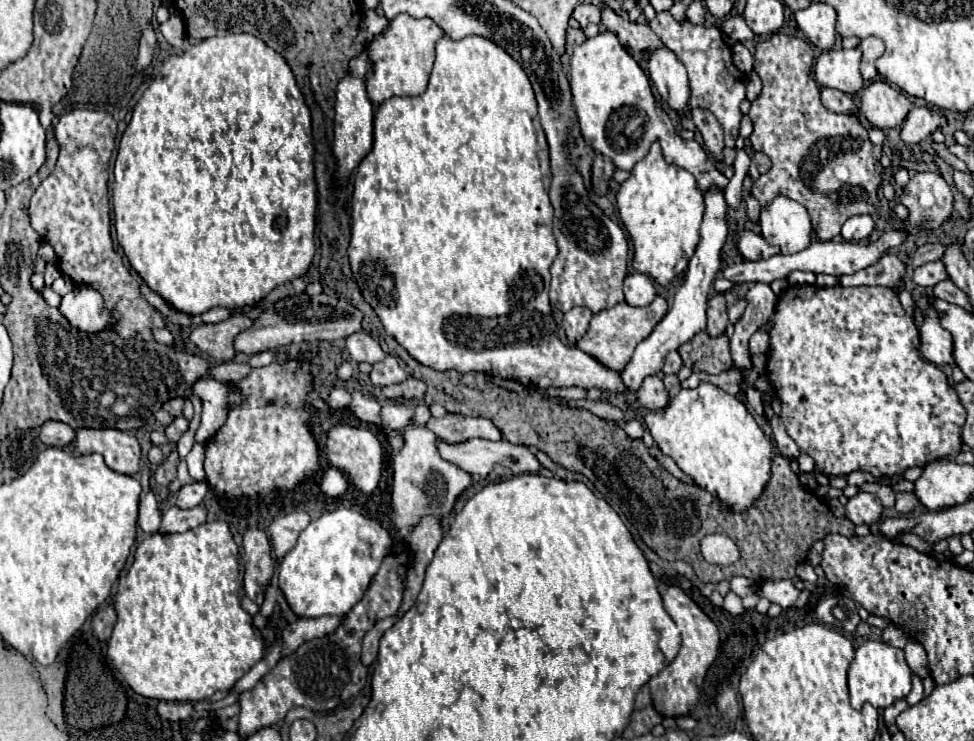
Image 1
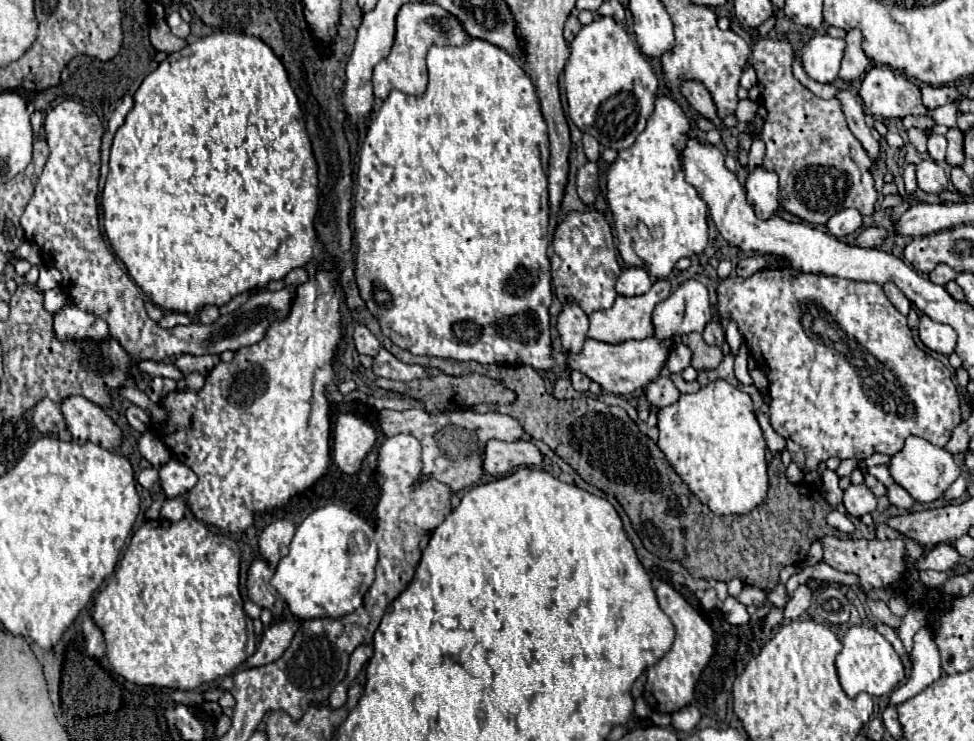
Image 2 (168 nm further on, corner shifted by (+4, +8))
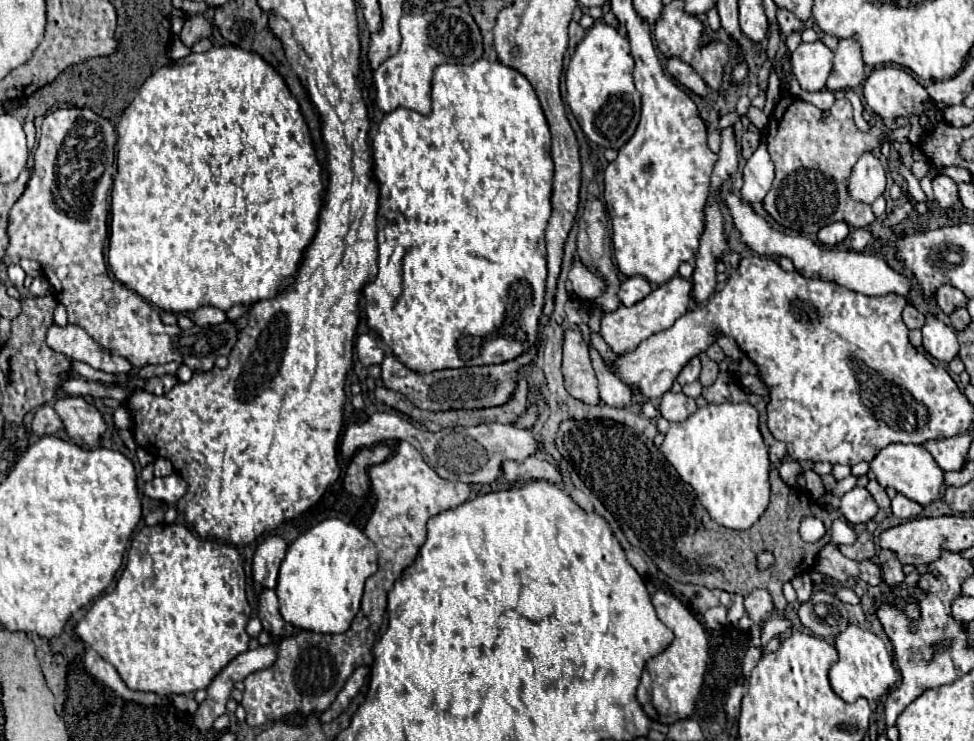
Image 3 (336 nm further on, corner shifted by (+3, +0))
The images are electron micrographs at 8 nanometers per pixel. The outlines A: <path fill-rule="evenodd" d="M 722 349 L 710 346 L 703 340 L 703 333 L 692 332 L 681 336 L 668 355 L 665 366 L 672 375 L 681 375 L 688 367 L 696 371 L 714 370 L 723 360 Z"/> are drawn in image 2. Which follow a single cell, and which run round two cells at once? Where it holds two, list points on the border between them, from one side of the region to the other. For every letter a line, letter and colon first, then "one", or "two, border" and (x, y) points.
A: two, border (680, 341), (691, 352), (691, 366)

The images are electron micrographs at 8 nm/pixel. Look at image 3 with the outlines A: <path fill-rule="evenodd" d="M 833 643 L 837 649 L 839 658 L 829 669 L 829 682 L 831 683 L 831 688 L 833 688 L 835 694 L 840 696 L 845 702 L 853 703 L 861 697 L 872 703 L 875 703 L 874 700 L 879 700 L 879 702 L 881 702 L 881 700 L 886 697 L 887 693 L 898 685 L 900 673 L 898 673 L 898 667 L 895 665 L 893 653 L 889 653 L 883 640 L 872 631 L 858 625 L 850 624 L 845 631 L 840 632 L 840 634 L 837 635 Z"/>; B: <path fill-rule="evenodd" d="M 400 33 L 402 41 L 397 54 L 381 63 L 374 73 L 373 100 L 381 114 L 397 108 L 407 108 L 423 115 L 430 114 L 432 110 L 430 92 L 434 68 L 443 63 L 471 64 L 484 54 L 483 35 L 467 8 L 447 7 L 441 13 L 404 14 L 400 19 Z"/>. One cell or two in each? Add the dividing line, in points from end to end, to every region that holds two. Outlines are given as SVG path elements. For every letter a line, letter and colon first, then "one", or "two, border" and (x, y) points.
A: one
B: one

